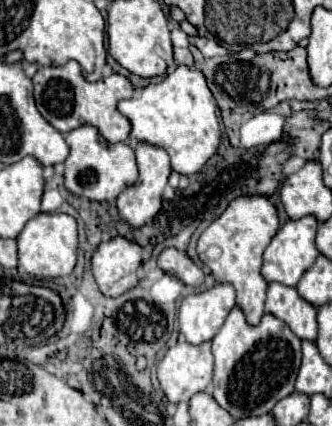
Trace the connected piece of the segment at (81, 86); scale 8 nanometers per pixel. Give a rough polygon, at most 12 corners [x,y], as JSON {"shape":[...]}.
{"shape":[[79,64],[39,68],[39,114],[61,134],[89,124],[111,144],[129,138],[117,102],[125,76],[87,82]]}

